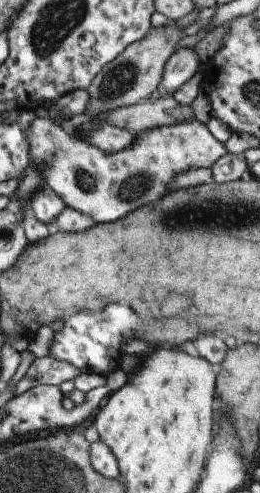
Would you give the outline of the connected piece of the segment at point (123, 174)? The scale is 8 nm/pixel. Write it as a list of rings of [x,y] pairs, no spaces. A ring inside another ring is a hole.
[[[35,117],[27,127],[27,155],[33,167],[38,167],[38,163],[45,163],[40,171],[43,183],[63,201],[64,207],[75,209],[88,215],[95,224],[101,224],[114,223],[138,207],[154,204],[165,193],[171,191],[171,181],[175,181],[179,173],[189,169],[210,168],[226,152],[224,143],[217,141],[206,125],[197,121],[195,117],[191,117],[189,121],[179,121],[175,125],[151,127],[138,134],[135,141],[126,148],[106,152],[71,134],[68,135],[47,118]]]

